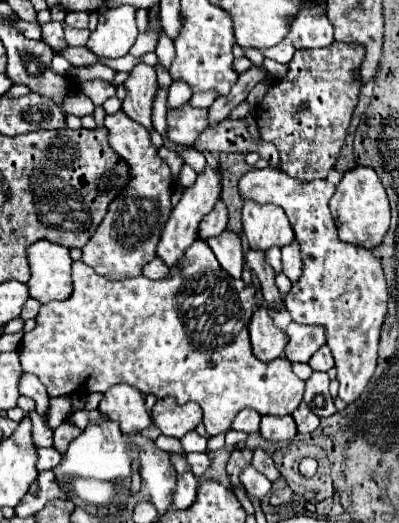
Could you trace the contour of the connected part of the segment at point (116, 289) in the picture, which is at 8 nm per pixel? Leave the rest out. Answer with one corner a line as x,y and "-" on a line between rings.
196,240
178,264
184,266
162,280
136,276
112,282
94,274
84,262
74,262
72,296
64,302
42,304
36,316
36,328
24,334
18,350
22,370
38,376
52,398
86,390
106,392
108,386
122,382
156,398
174,396
178,404
194,400
204,412
208,436
224,434
242,408
254,408
262,416
292,414
302,402
304,380
290,370
286,358
262,362
252,354
248,322
256,310
254,286
226,276
204,240

